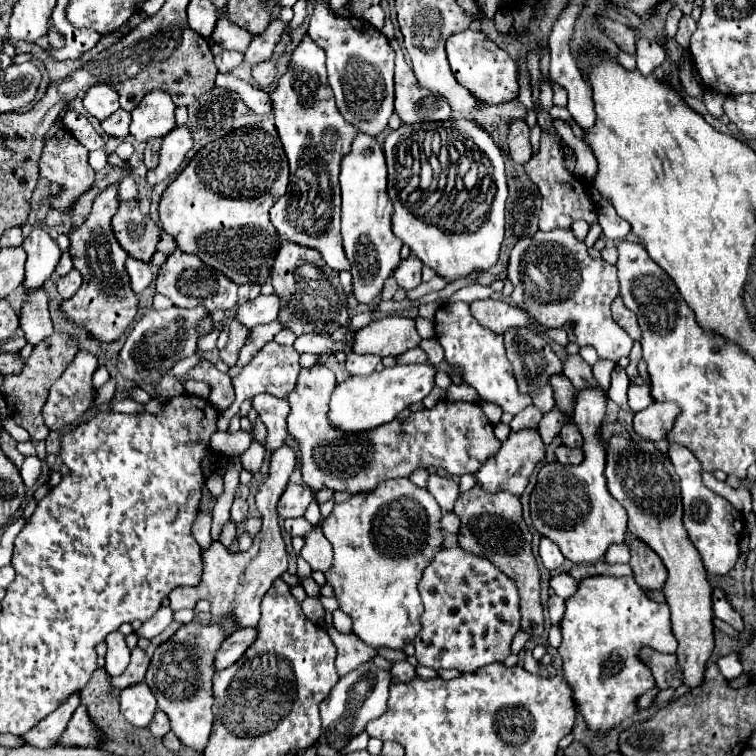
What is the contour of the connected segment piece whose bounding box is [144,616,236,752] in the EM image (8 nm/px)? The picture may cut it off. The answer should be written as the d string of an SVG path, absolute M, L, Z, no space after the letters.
M224 616L218 624L182 624L164 644L156 648L146 672L144 682L154 692L158 708L168 716L172 732L184 746L198 752L202 752L208 744L212 730L212 676L216 674L214 654L234 628L234 616Z

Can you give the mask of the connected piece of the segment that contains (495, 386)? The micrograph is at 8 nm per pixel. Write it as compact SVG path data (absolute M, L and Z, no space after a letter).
M454 302L446 304L436 312L436 340L444 348L446 362L458 364L464 368L464 382L470 384L482 400L488 400L492 404L498 404L502 412L510 412L512 416L522 412L526 406L532 404L532 398L522 394L518 390L510 360L504 352L502 334L496 334L488 328L484 328L470 312L470 306L466 302Z

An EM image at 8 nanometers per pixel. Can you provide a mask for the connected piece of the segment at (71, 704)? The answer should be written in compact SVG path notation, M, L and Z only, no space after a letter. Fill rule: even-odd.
M72 694L62 706L58 706L58 710L54 710L54 714L46 716L42 722L38 722L38 726L34 726L34 730L24 734L26 744L38 748L54 746L78 706L80 706L80 694Z

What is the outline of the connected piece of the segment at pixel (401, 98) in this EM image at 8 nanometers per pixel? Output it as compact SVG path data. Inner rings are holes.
M402 50L396 52L396 74L394 74L394 112L404 124L448 120L450 106L446 98L434 94L418 84L412 74L412 66L404 58Z

